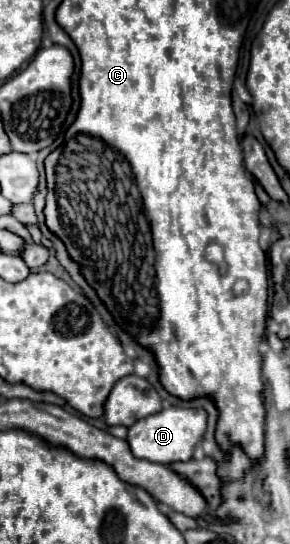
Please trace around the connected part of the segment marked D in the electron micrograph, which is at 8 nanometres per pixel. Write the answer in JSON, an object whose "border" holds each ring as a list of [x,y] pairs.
{"border":[[[171,406],[167,410],[161,410],[157,414],[137,420],[129,428],[127,442],[131,444],[131,450],[135,452],[135,456],[143,460],[151,460],[157,464],[187,462],[193,458],[193,450],[201,442],[205,430],[207,430],[207,412],[203,408]]]}

